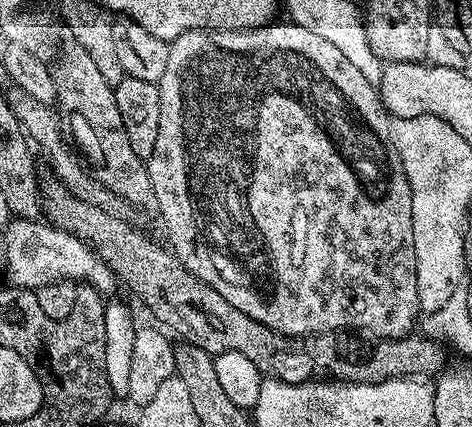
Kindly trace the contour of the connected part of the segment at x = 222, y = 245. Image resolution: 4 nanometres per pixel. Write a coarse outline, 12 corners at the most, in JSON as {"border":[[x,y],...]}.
{"border":[[288,20],[169,43],[168,247],[278,332],[414,333],[378,87]]}

